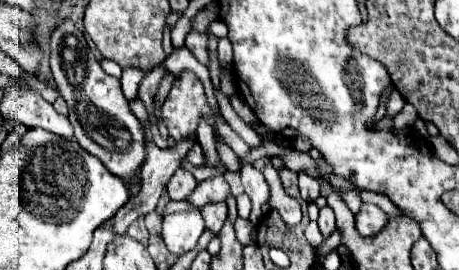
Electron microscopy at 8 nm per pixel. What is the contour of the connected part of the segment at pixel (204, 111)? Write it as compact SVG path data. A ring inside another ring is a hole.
M182 71L176 77L174 87L162 105L162 121L174 141L196 137L198 123L204 119L214 131L214 141L226 143L216 129L218 115L220 113L208 105L204 87L192 71Z

